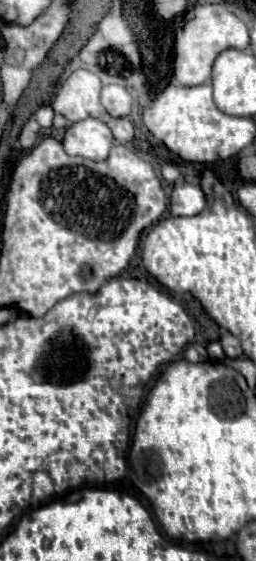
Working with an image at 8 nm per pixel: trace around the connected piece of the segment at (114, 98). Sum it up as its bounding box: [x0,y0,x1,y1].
[102,85,132,117]

